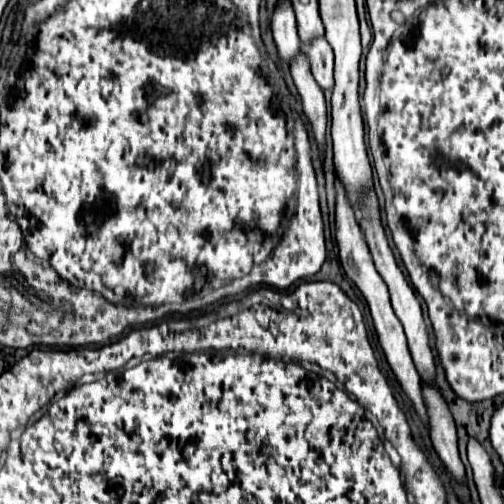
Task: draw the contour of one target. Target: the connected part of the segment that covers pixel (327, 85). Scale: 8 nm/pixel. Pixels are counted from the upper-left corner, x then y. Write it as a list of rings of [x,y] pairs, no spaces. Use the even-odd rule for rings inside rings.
[[[316,38],[310,46],[304,48],[310,64],[312,76],[322,90],[334,88],[334,52],[326,38]]]

